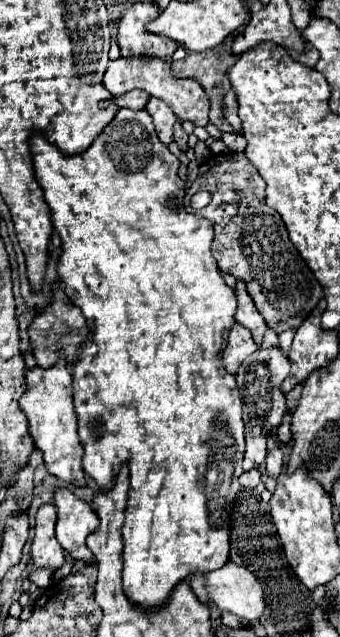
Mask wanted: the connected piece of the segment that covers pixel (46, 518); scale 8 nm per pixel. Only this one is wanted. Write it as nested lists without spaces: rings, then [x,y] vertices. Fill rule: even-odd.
[[[46,503],[36,513],[34,539],[30,547],[30,555],[36,567],[58,569],[64,563],[64,551],[54,537],[54,525],[56,525],[56,507],[52,503]]]

